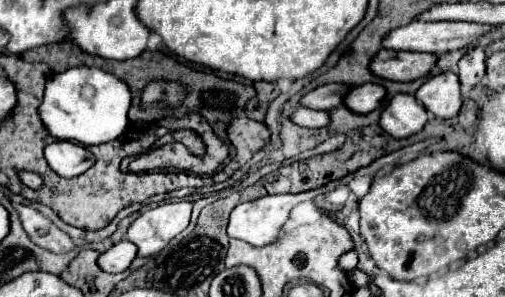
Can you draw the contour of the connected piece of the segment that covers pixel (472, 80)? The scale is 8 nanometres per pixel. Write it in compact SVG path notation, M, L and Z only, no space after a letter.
M472 47L464 57L466 59L472 57L472 61L462 63L462 81L460 83L464 83L470 89L470 87L478 85L482 81L484 73L486 73L486 63L484 63L486 55L484 55L484 51L480 47Z

